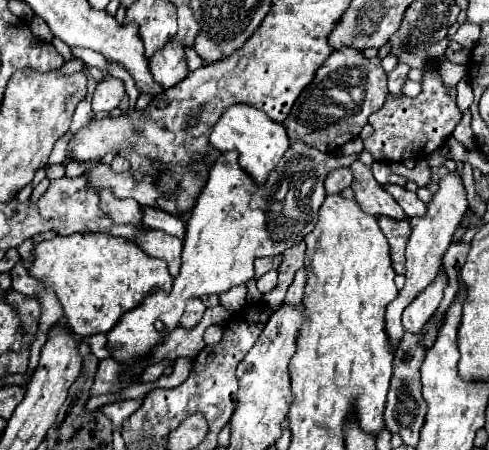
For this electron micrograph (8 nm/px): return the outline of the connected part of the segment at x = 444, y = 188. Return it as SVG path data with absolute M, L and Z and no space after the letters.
M450 171L446 175L440 177L440 189L432 195L430 203L426 205L426 215L424 217L412 217L410 225L412 225L412 235L406 247L406 285L404 289L398 293L398 297L386 307L386 333L388 333L388 341L392 345L392 351L396 351L398 343L404 337L404 327L402 327L402 311L436 279L436 275L442 271L444 267L444 253L448 251L450 243L452 243L452 235L458 227L458 223L462 221L464 213L468 211L468 199L466 199L466 189L462 183L462 175L458 171Z

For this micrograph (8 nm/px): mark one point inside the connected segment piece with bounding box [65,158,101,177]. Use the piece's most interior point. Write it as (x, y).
(73, 169)

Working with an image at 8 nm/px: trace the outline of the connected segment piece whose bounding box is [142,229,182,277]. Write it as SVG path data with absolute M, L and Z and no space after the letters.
M142 229L142 235L144 235L142 251L146 251L146 255L150 255L150 257L164 259L168 263L170 275L176 277L180 271L182 241L166 235L164 231L158 231L158 229Z

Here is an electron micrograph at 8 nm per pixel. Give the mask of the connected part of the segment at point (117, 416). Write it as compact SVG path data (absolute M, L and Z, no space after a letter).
M130 399L108 404L108 407L104 407L102 411L111 419L115 431L138 407L140 407L140 399Z

